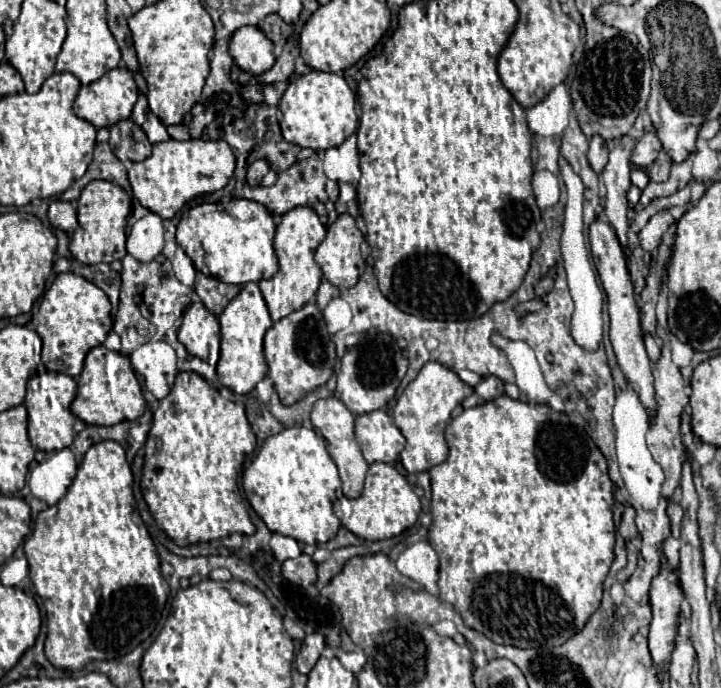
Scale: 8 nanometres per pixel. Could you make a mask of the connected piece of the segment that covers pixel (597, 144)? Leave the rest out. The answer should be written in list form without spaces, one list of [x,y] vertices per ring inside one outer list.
[[[595,135],[589,143],[589,153],[587,153],[587,159],[589,159],[589,165],[595,173],[601,173],[607,165],[607,157],[609,157],[609,149],[607,149],[607,143],[603,141],[603,137]]]

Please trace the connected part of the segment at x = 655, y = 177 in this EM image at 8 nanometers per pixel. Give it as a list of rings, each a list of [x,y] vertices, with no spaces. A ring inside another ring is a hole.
[[[655,161],[655,163],[647,169],[647,173],[649,173],[649,179],[651,179],[651,181],[665,181],[667,175],[669,175],[669,165],[663,163],[663,161]]]

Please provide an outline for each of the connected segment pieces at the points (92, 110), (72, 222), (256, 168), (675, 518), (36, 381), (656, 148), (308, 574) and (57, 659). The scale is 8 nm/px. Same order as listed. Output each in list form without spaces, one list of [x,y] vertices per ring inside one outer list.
[[[115,67],[109,73],[105,73],[101,79],[97,79],[95,83],[83,85],[79,89],[79,95],[73,103],[73,111],[77,113],[77,117],[93,123],[97,129],[111,127],[121,119],[129,119],[129,115],[133,111],[133,105],[137,103],[137,97],[139,97],[139,93],[137,93],[133,73],[125,67]]]
[[[55,199],[49,205],[49,223],[55,229],[63,229],[63,231],[67,231],[71,235],[75,231],[75,227],[77,227],[77,211],[75,211],[75,205],[69,203],[69,201]]]
[[[257,159],[249,169],[247,169],[247,183],[251,185],[251,187],[255,187],[255,185],[259,185],[261,183],[261,179],[269,173],[269,163],[265,161],[265,159]]]
[[[669,503],[667,507],[667,515],[669,515],[669,521],[671,521],[671,535],[675,539],[679,539],[679,529],[681,529],[681,517],[683,517],[683,511],[679,505],[675,503]]]
[[[45,371],[38,373],[29,379],[27,383],[27,395],[25,395],[25,407],[29,413],[29,439],[35,449],[41,451],[59,451],[63,447],[69,447],[73,443],[73,413],[71,413],[71,401],[75,399],[77,383],[73,377],[57,371]]]
[[[645,131],[643,137],[637,141],[633,153],[631,153],[631,161],[639,167],[649,167],[657,159],[661,149],[663,147],[661,147],[661,141],[659,141],[657,133],[655,131]]]
[[[301,553],[297,559],[283,561],[283,577],[299,587],[309,587],[317,581],[317,563]]]
[[[99,441],[95,445],[89,447],[89,451],[85,453],[83,457],[83,463],[79,465],[79,471],[71,483],[71,487],[67,489],[65,497],[55,503],[53,507],[47,507],[45,511],[41,511],[35,519],[35,527],[33,527],[33,533],[25,539],[23,543],[23,549],[25,549],[25,557],[29,561],[29,579],[33,581],[35,589],[37,589],[37,595],[43,599],[43,607],[47,611],[47,639],[45,639],[45,655],[47,659],[55,665],[55,667],[61,667],[61,669],[69,669],[69,671],[79,671],[83,669],[89,661],[95,661],[95,659],[115,659],[115,657],[121,657],[121,655],[127,655],[131,649],[135,649],[143,639],[147,639],[159,617],[161,617],[161,611],[167,603],[167,595],[169,595],[169,585],[167,581],[163,579],[161,575],[161,569],[159,569],[159,557],[157,557],[157,549],[155,549],[155,543],[145,527],[145,523],[141,521],[141,515],[135,507],[135,497],[133,497],[133,473],[131,473],[131,467],[127,463],[127,455],[125,455],[125,449],[117,443],[117,441]]]

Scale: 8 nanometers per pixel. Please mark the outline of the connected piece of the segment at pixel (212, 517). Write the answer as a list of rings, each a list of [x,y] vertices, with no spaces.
[[[193,371],[177,375],[171,393],[159,401],[153,413],[141,479],[149,511],[177,545],[225,539],[229,533],[255,533],[237,485],[243,461],[255,445],[243,405],[223,399]]]

